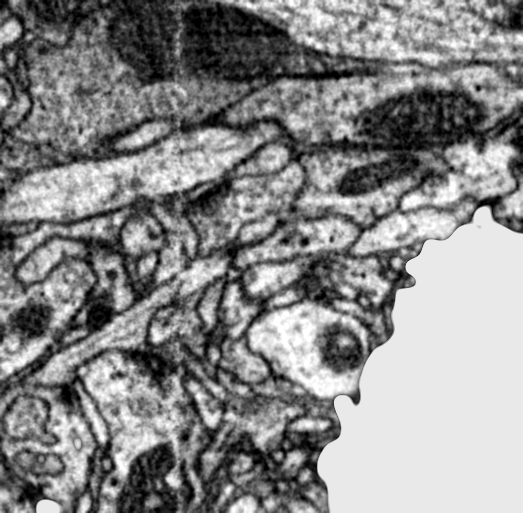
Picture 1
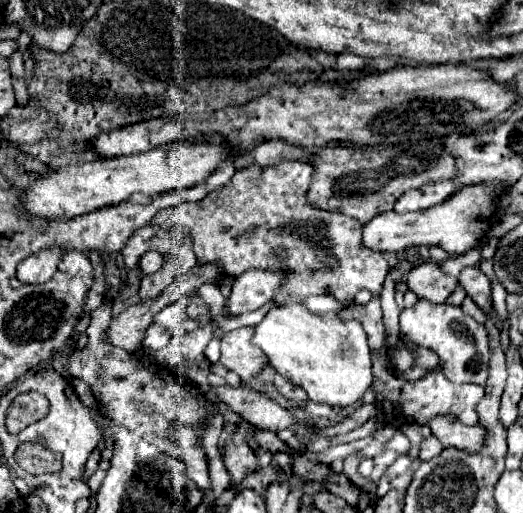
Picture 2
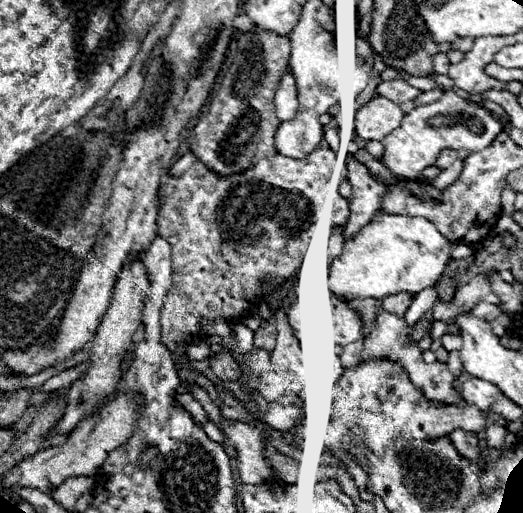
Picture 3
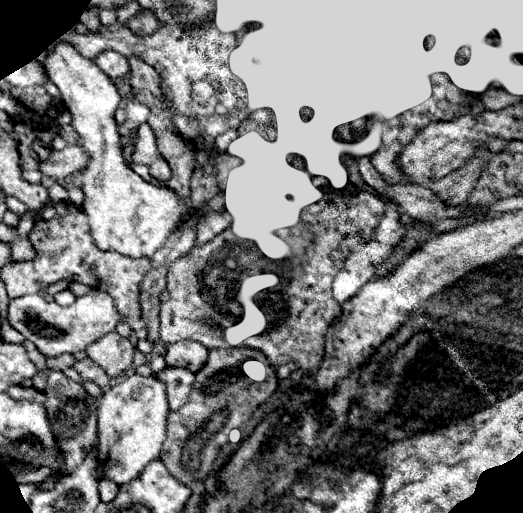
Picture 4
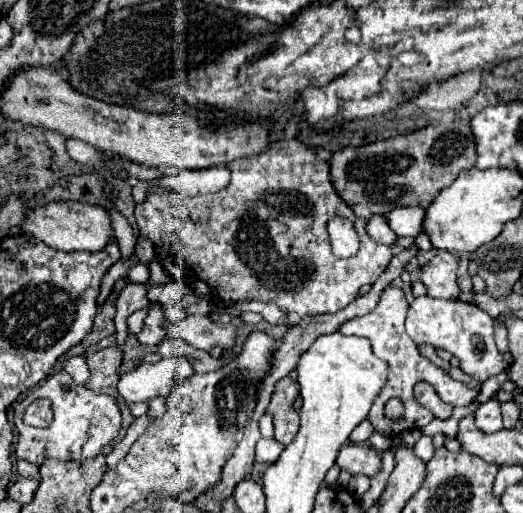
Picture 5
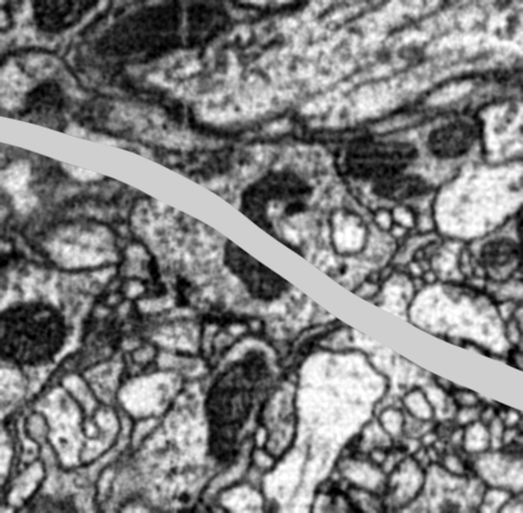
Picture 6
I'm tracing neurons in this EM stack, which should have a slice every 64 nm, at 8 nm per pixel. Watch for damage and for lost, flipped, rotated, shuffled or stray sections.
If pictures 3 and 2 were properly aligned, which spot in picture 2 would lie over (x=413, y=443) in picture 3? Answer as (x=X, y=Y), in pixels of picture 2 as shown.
(x=173, y=472)

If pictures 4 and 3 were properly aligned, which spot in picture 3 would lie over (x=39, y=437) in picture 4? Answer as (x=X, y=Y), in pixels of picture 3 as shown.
(x=424, y=14)

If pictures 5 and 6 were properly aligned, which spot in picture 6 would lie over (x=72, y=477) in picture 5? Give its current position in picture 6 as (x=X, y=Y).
(x=68, y=485)

